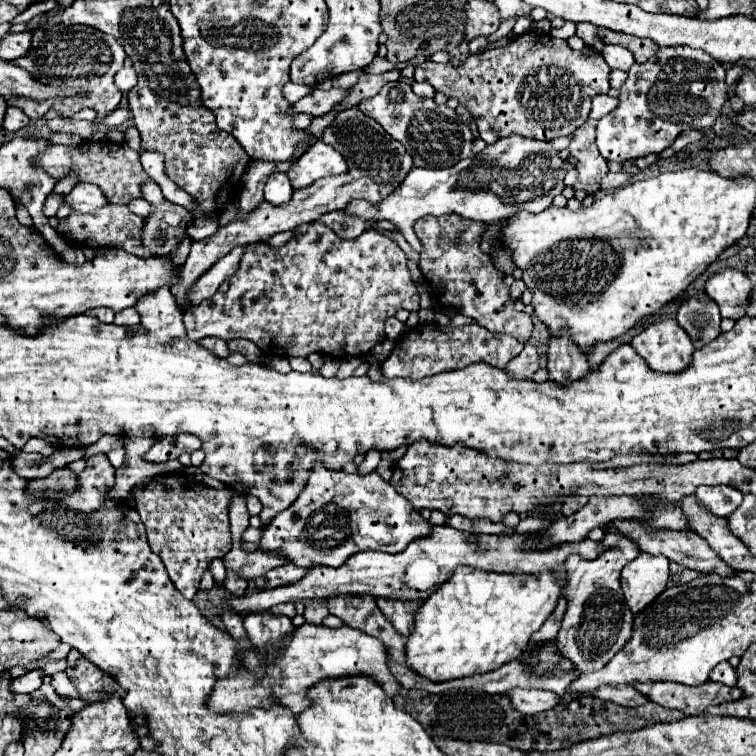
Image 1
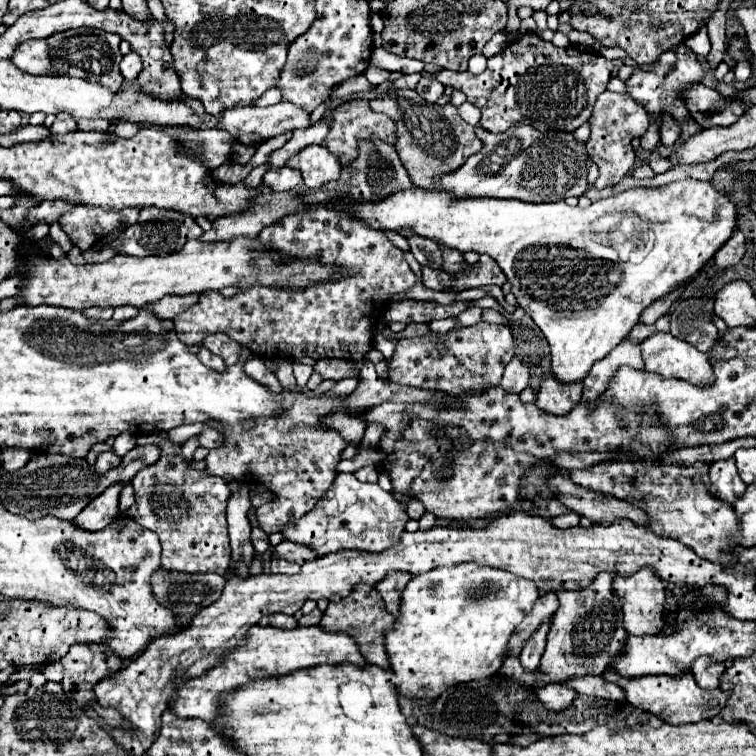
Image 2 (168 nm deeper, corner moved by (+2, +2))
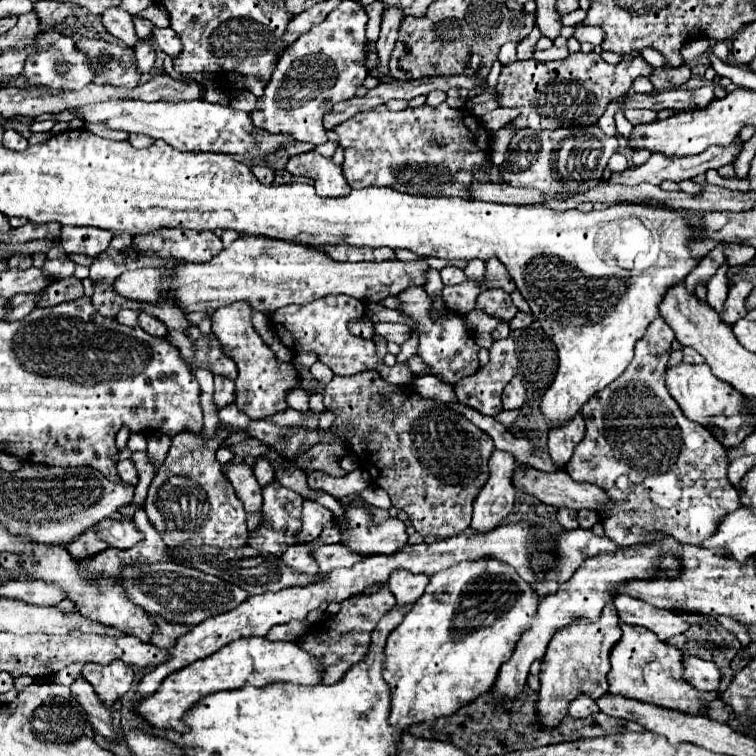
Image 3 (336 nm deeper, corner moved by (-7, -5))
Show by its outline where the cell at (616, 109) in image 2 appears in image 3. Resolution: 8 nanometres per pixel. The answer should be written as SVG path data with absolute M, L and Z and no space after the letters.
M627 108L623 110L625 112L625 118L637 126L637 124L645 124L645 122L655 122L657 120L657 112L653 110L635 110L635 108Z

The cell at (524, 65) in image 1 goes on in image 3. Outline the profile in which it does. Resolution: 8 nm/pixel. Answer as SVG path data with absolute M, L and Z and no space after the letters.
M577 52L555 62L537 62L535 58L517 60L501 70L497 82L497 102L501 108L519 110L519 116L507 122L513 130L587 128L601 118L613 98L621 98L629 92L637 76L649 76L651 70L653 68L641 56L635 56L631 62L609 64L595 52Z

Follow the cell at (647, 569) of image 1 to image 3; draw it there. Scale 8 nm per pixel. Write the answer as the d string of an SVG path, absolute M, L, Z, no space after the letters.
M617 596L615 606L619 610L621 622L633 624L633 626L643 626L643 628L655 632L661 642L665 642L671 636L683 634L689 628L689 624L679 614L673 614L671 610L657 608L653 604L647 604L643 600L637 600L631 596Z

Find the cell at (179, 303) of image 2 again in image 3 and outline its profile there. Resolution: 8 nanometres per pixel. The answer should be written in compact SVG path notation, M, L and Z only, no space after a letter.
M139 312L139 326L151 336L167 336L167 326L147 312Z

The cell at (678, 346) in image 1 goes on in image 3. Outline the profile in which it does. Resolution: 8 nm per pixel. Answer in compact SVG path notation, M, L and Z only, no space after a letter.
M679 362L677 366L667 368L665 384L667 384L669 394L675 398L675 402L681 406L681 410L687 418L699 422L701 426L719 426L721 430L727 430L727 434L723 434L723 438L719 438L719 442L723 446L737 446L755 428L755 426L751 426L747 408L741 406L743 394L739 394L733 386L729 386L727 382L713 376L713 372L707 364Z

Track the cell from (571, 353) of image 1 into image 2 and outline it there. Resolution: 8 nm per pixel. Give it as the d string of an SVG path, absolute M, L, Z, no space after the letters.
M548 373L540 387L536 405L540 407L540 411L552 415L566 415L580 403L580 397L582 397L582 383L564 385Z

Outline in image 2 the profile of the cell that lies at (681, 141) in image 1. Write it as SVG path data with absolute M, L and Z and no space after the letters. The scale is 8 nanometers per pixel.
M668 112L663 114L663 124L660 127L661 143L665 147L672 146L680 137L680 127L674 122Z

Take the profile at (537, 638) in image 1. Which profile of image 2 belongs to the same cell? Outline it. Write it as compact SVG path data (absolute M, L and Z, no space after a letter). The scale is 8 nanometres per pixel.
M544 623L526 643L526 647L520 653L520 663L522 667L526 667L526 671L536 671L540 665L540 657L544 653L546 647L546 635L548 635L550 623Z

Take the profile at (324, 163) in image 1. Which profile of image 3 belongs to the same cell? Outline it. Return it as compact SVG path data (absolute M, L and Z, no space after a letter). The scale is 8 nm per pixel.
M315 150L297 154L289 158L287 170L291 174L309 176L315 180L315 190L319 196L345 196L351 192L351 186L347 184L341 166L335 166L331 158L323 158Z

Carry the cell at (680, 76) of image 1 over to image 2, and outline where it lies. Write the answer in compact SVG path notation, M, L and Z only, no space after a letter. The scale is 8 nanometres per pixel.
M680 45L678 49L674 51L666 51L660 55L660 59L656 61L656 67L654 71L642 71L642 69L634 69L634 75L626 81L626 87L628 87L628 93L632 99L636 99L638 103L642 103L650 113L652 113L652 125L648 127L648 131L644 133L644 137L640 139L640 145L642 149L646 151L652 151L658 143L660 143L660 131L658 131L658 119L664 111L670 111L670 115L678 121L684 121L684 119L690 119L690 113L686 109L686 103L684 99L680 97L680 89L692 85L692 83L698 83L702 81L704 77L704 67L698 63L696 59L696 53L690 51L686 45Z

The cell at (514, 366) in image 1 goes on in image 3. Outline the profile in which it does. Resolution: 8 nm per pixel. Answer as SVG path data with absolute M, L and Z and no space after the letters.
M517 374L517 376L513 376L513 380L503 390L503 408L505 410L521 408L525 398L527 398L527 388L525 388L523 378Z

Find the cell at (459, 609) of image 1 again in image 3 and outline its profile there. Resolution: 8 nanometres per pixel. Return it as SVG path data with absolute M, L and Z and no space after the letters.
M463 562L463 566L451 566L431 576L425 594L411 606L403 622L387 638L385 666L395 678L389 722L403 730L411 724L433 722L439 716L453 714L463 702L471 702L491 690L501 664L511 658L517 640L535 620L539 602L537 592L527 586L511 566L503 566L503 562L477 562L475 566Z

